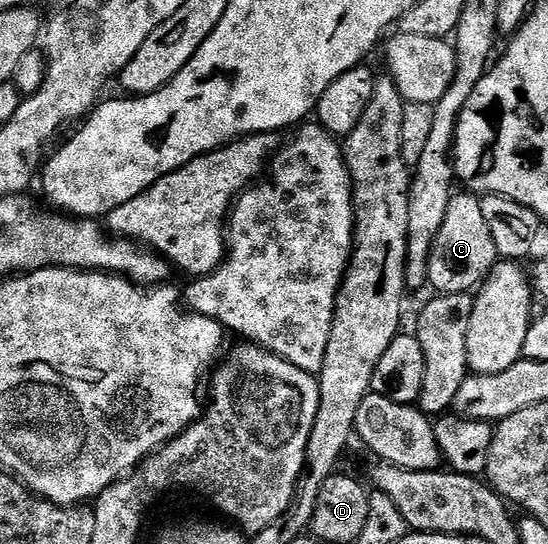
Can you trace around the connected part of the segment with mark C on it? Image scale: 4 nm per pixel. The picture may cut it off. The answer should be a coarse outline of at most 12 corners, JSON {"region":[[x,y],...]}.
{"region":[[452,193],[427,281],[466,294],[498,254],[479,198]]}

